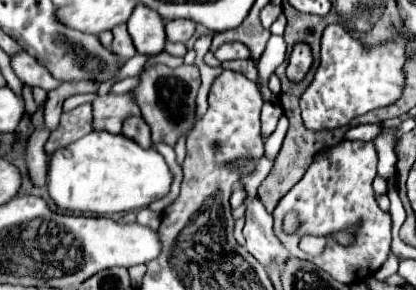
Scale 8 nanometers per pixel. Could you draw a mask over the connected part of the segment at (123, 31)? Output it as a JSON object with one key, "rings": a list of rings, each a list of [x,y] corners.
{"rings":[[[123,23],[123,25],[117,25],[111,33],[113,33],[111,51],[119,57],[119,61],[131,59],[137,51],[135,51],[135,47],[133,47],[133,41],[131,41],[129,33],[127,33],[127,25],[125,25],[125,23]]]}

